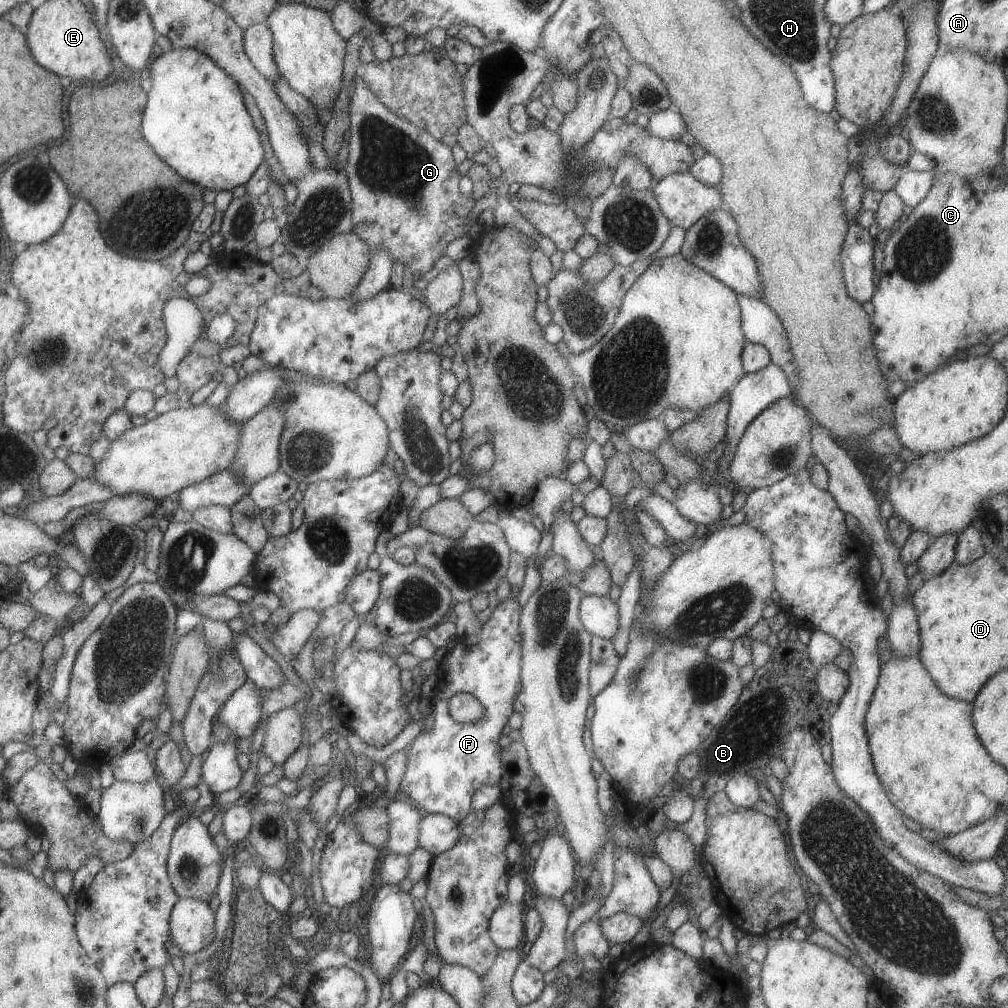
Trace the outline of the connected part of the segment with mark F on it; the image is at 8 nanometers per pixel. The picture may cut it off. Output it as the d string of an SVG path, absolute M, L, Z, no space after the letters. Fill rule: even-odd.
M508 597L499 601L482 627L473 634L454 637L454 645L447 649L437 663L438 682L431 695L431 712L434 716L433 727L429 732L420 732L403 751L407 756L406 770L400 781L399 794L429 813L447 815L459 822L472 808L472 794L485 785L498 786L501 780L502 762L500 747L497 743L507 718L513 714L513 700L520 696L520 654L521 635L518 627L520 606L516 599ZM455 693L473 695L484 708L484 719L474 723L455 722L448 713L449 699Z

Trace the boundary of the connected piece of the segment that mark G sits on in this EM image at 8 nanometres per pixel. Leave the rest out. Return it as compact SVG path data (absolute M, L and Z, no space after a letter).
M360 76L354 77L352 86L353 89L348 98L348 115L350 118L350 126L348 128L350 136L348 141L348 158L342 168L348 180L350 200L352 202L350 217L354 225L351 227L350 233L364 240L370 248L371 253L376 249L387 249L388 255L392 258L393 262L401 262L405 272L411 274L415 285L420 285L420 278L423 276L423 273L427 272L427 270L433 266L435 260L441 255L444 255L445 247L452 240L464 236L471 237L475 240L475 236L482 233L484 228L477 219L474 224L467 222L467 216L469 216L469 210L474 206L474 200L471 197L467 198L463 196L461 191L457 189L457 184L460 181L460 173L457 171L457 163L454 161L452 150L447 145L439 142L436 138L433 138L429 133L407 122L403 117L394 115L386 106L383 106L383 103L366 87L364 80Z

